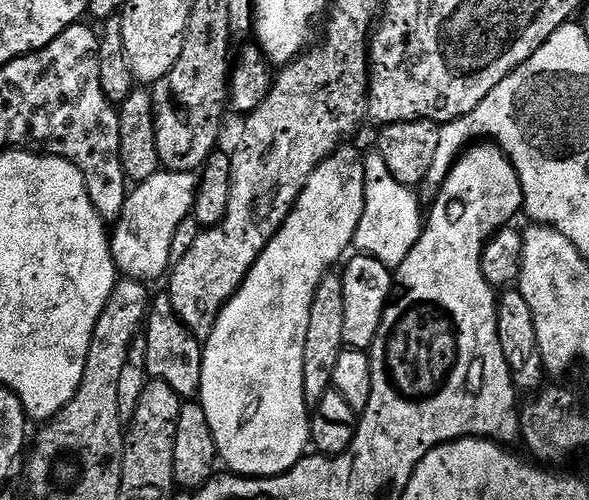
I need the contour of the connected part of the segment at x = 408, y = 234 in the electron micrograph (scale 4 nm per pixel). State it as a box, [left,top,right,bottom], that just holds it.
[353,150,424,268]

